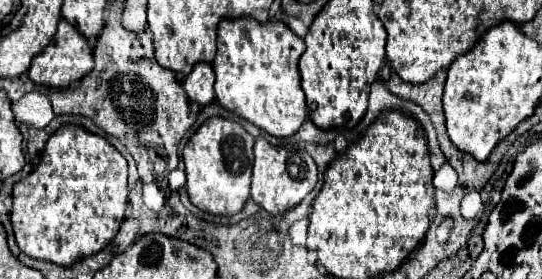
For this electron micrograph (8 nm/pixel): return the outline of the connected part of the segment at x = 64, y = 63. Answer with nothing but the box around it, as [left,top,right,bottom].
[29,20,93,88]

